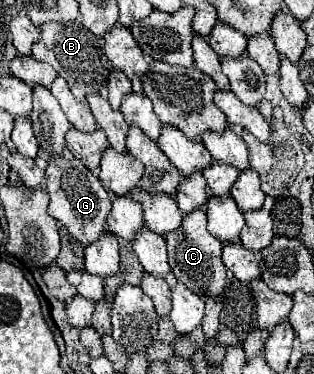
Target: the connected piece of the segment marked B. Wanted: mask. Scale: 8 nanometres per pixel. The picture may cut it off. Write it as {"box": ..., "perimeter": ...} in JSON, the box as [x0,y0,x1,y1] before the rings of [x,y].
{"box":[33,18,111,104],"perimeter":[[[79,18],[69,24],[61,24],[61,22],[43,24],[41,38],[33,46],[33,58],[51,64],[59,72],[59,76],[67,80],[75,100],[81,104],[87,104],[89,94],[99,94],[105,88],[105,82],[109,80],[111,74],[111,66],[105,58],[101,40],[93,36],[89,30],[85,30]]]}

